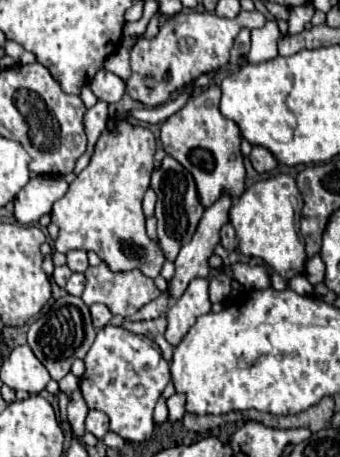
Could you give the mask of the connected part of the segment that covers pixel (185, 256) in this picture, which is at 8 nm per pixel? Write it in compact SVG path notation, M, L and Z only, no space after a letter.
M223 193L223 197L215 205L205 209L193 239L181 247L175 259L175 275L171 277L167 291L169 299L179 299L191 279L209 277L207 261L213 255L213 247L219 243L219 229L229 221L229 207L231 195Z

